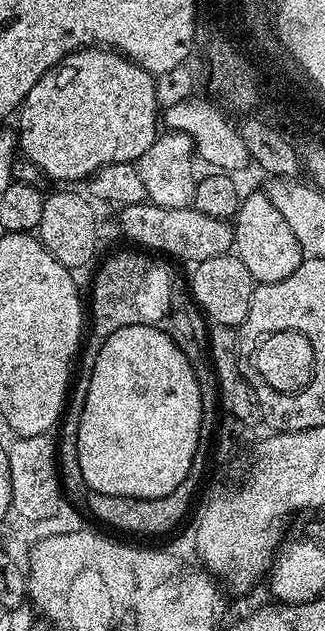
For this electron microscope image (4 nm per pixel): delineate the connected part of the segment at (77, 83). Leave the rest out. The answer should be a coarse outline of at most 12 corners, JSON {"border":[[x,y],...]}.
{"border":[[73,50],[19,107],[23,157],[60,184],[135,163],[157,79]]}

